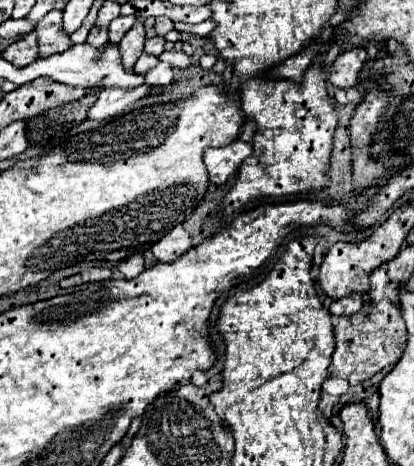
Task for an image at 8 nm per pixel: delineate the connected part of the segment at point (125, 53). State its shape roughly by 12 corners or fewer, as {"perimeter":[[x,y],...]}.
{"perimeter":[[138,20],[118,44],[126,72],[144,46],[144,20]]}

